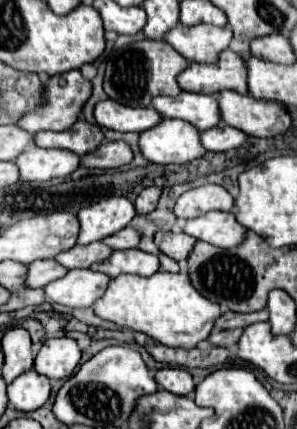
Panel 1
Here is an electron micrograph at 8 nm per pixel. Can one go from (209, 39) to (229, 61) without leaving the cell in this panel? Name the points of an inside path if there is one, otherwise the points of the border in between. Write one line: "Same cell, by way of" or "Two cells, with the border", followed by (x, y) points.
Two cells, with the border (190, 62), (201, 62), (206, 64), (210, 63), (211, 65), (215, 65), (215, 63), (218, 63), (220, 54), (224, 50), (232, 48)

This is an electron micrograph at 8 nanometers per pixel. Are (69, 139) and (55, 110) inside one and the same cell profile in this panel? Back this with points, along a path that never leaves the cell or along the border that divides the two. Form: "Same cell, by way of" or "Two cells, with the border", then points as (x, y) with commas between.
Two cells, with the border (33, 135), (43, 131), (66, 132), (81, 118)

